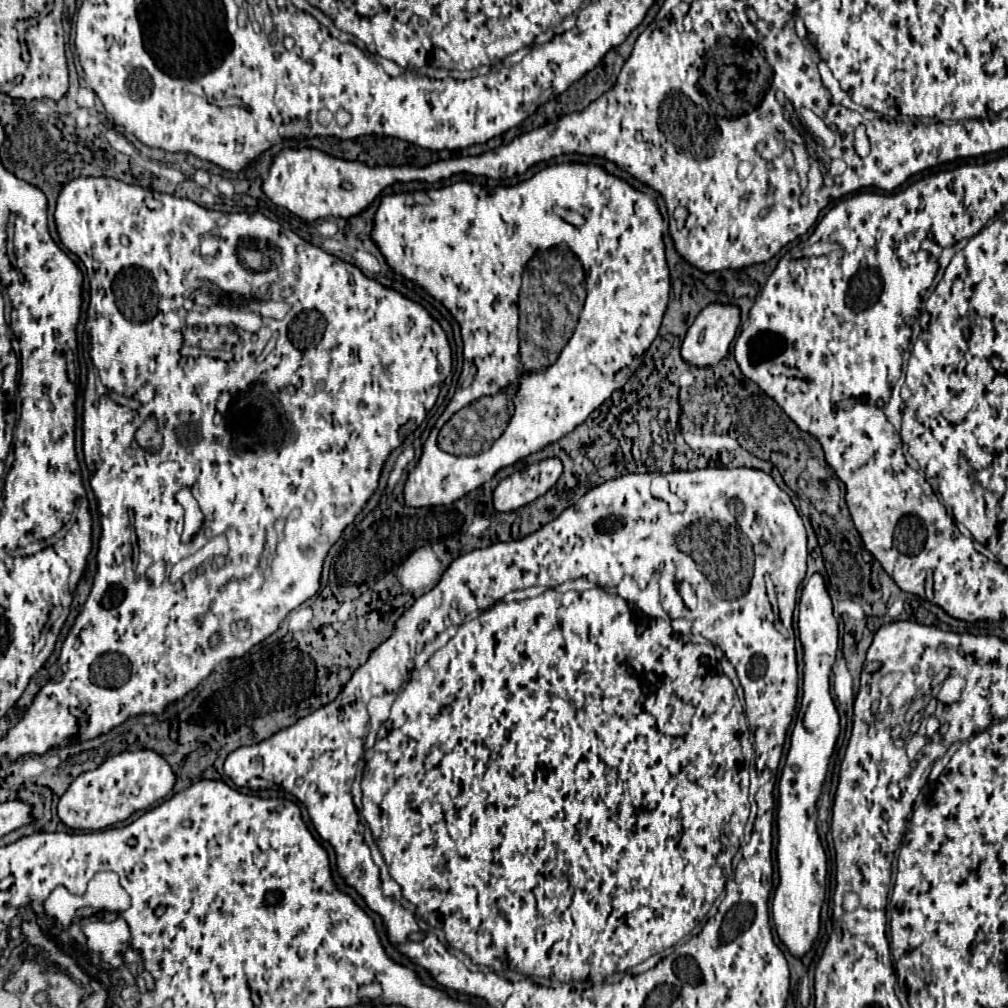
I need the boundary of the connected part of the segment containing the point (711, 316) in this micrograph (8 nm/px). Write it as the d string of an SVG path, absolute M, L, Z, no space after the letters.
M724 303L706 305L698 313L696 321L692 323L692 327L686 333L686 339L682 343L682 359L696 367L716 365L728 353L728 347L736 335L738 325L740 325L740 307L738 305L728 305L728 303L726 305Z

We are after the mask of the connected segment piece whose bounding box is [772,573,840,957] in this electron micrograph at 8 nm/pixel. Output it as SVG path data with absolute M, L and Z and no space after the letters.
M814 573L800 597L800 641L804 653L802 700L790 737L790 751L778 783L778 867L780 885L772 901L772 919L780 941L790 955L804 957L820 931L820 909L826 891L826 853L816 831L816 801L828 773L830 755L840 735L840 719L830 695L830 671L838 651L838 621L832 615L832 601L824 577Z

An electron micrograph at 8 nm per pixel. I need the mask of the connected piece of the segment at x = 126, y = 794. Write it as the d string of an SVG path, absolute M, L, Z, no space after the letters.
M126 751L106 759L98 769L78 775L68 791L60 797L58 817L70 829L100 831L114 823L126 821L136 811L152 807L164 799L176 783L176 775L168 761L156 751Z

